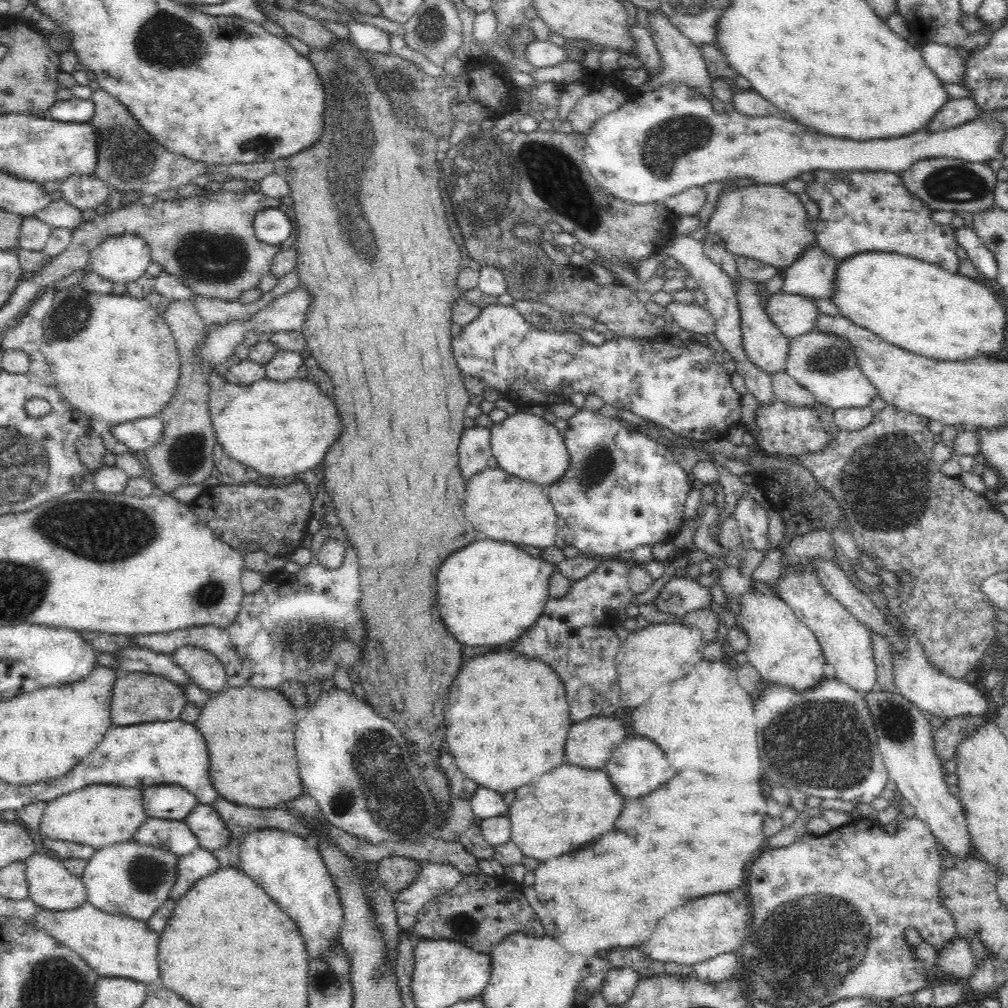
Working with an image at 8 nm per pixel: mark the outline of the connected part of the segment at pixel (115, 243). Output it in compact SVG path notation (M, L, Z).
M136 235L108 237L89 258L90 270L112 283L135 282L152 263L147 243Z

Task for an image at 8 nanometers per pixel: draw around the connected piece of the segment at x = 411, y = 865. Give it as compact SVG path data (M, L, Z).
M401 856L386 857L376 863L378 879L394 893L416 880L420 871L420 862Z

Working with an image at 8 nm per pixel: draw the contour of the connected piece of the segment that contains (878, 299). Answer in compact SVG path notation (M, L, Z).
M864 252L860 254L853 254L846 261L839 263L835 271L834 295L828 299L832 301L834 306L840 312L838 316L848 319L851 323L869 330L871 333L878 335L884 341L899 346L908 352L919 354L926 358L933 358L940 361L954 361L954 360L970 360L975 356L992 356L996 351L1004 346L1004 332L1006 332L1006 314L1004 314L1003 306L998 301L995 294L986 289L986 286L980 284L978 280L966 278L959 273L950 273L937 265L932 265L928 262L919 260L918 258L903 256L898 253L886 252Z

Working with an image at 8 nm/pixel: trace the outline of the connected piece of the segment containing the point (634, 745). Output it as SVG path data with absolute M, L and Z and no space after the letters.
M631 734L613 751L604 768L606 768L604 770L606 775L610 776L610 782L624 798L640 798L660 788L676 774L674 768L666 762L666 756L662 754L662 750L654 742L646 738L636 738Z

